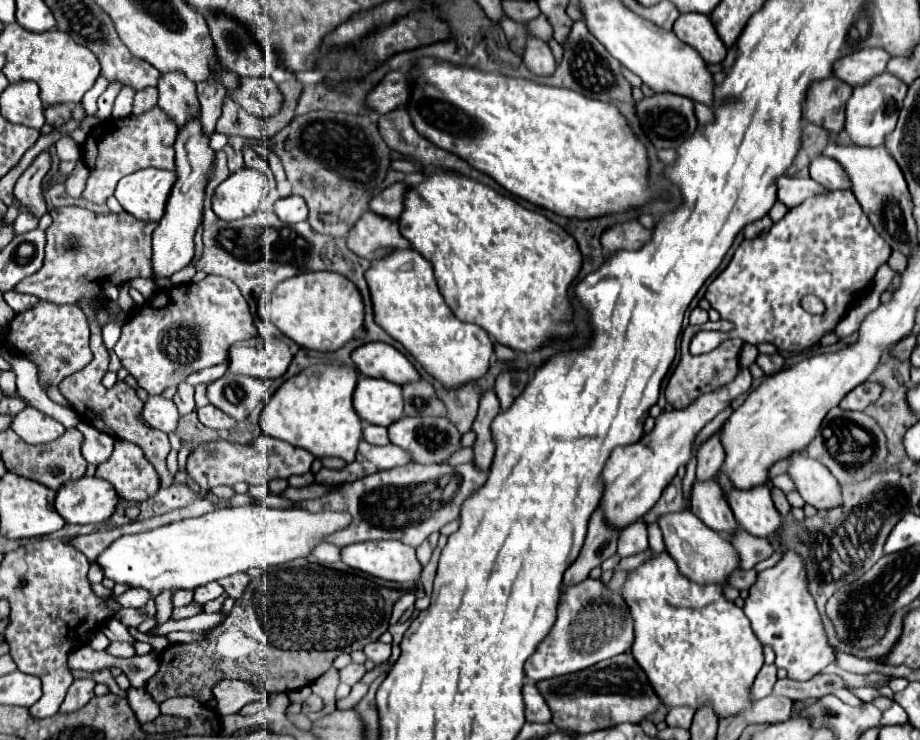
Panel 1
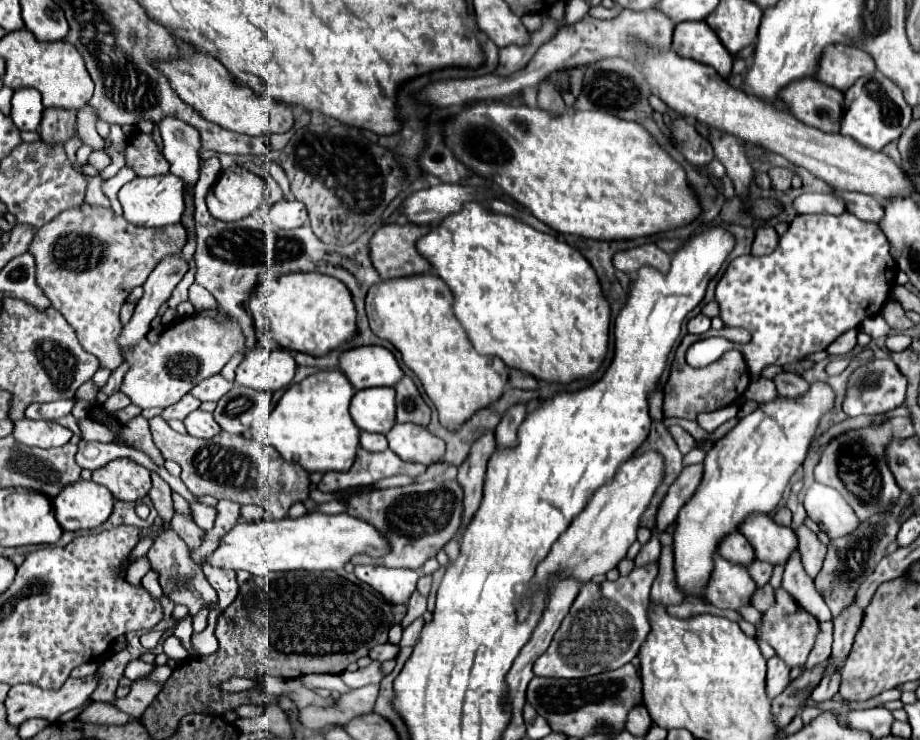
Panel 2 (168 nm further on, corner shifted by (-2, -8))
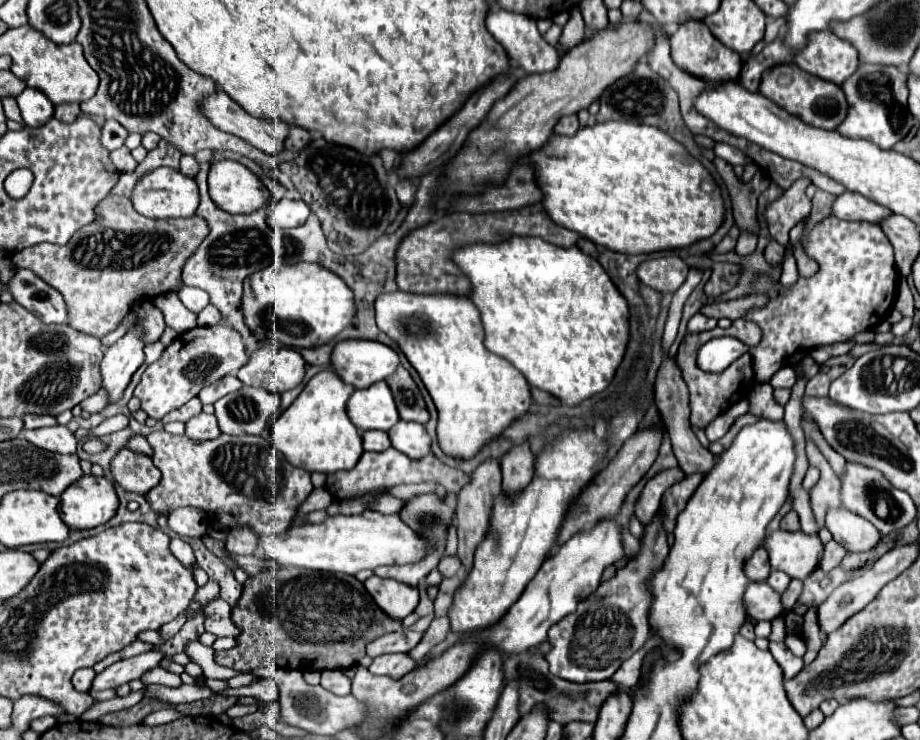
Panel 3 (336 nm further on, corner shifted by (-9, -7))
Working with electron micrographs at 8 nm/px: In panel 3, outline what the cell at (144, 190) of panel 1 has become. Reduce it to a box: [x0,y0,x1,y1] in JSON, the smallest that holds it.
[130,168,198,218]

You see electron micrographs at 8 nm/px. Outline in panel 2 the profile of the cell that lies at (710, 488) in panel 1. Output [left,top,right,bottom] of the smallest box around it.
[719,531,755,567]

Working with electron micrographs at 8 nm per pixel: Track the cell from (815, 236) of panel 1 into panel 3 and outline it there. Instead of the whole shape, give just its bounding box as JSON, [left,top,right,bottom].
[696,216,898,382]

